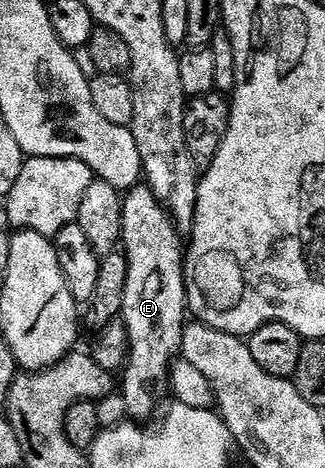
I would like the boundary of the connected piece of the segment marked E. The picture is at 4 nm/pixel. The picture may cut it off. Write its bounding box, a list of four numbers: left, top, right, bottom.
[120,184,188,422]

